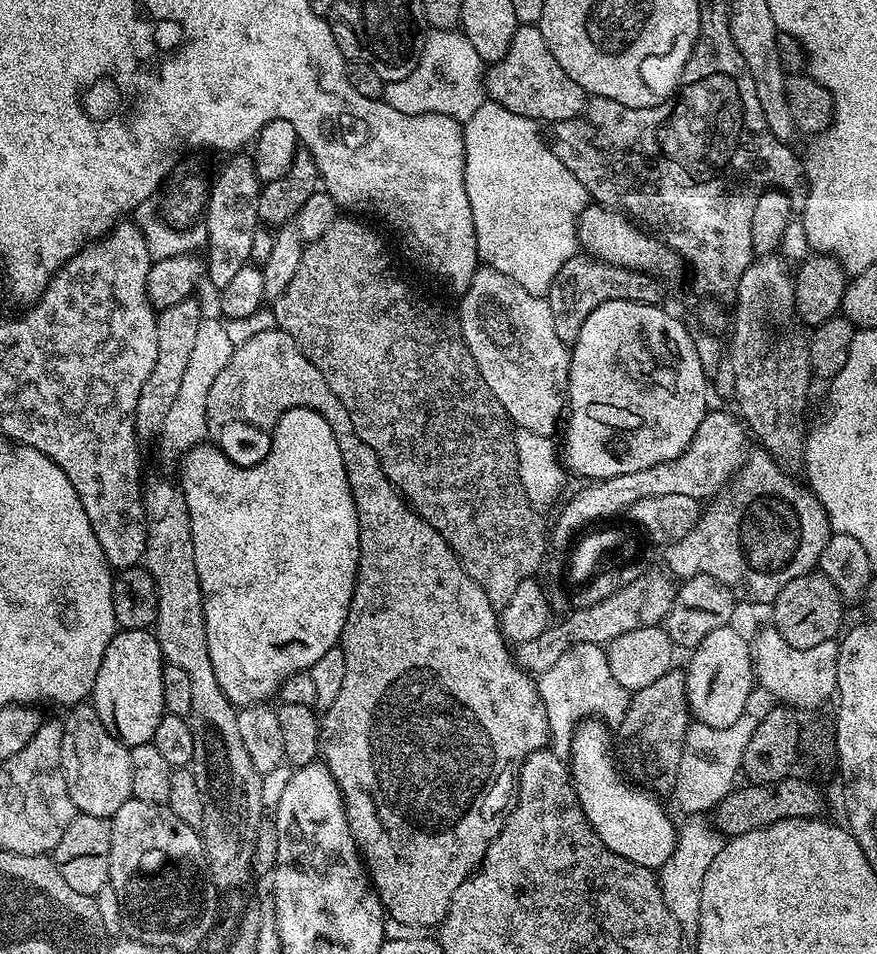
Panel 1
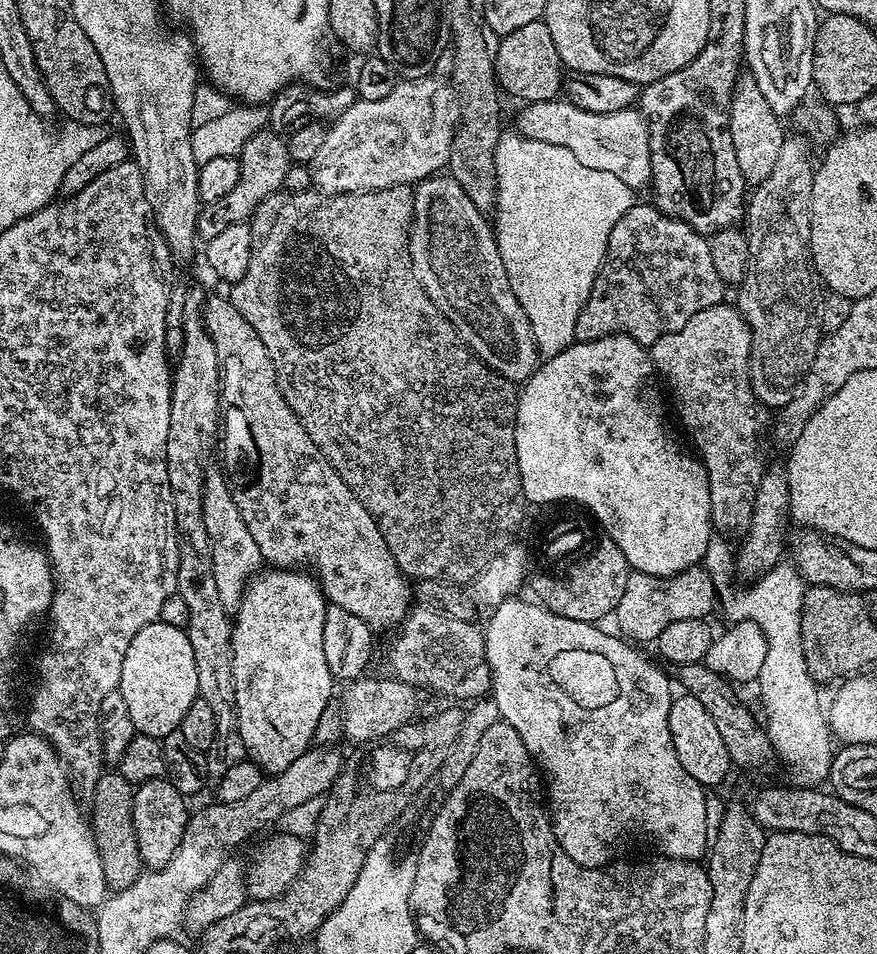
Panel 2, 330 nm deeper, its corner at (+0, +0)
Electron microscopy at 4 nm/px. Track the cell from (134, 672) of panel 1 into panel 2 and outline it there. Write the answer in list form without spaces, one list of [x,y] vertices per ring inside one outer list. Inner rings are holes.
[[[160,620],[142,626],[126,650],[118,690],[139,735],[163,738],[177,731],[182,718],[186,718],[186,710],[190,710],[200,695],[194,646],[190,646],[187,631],[178,626],[166,626]]]

